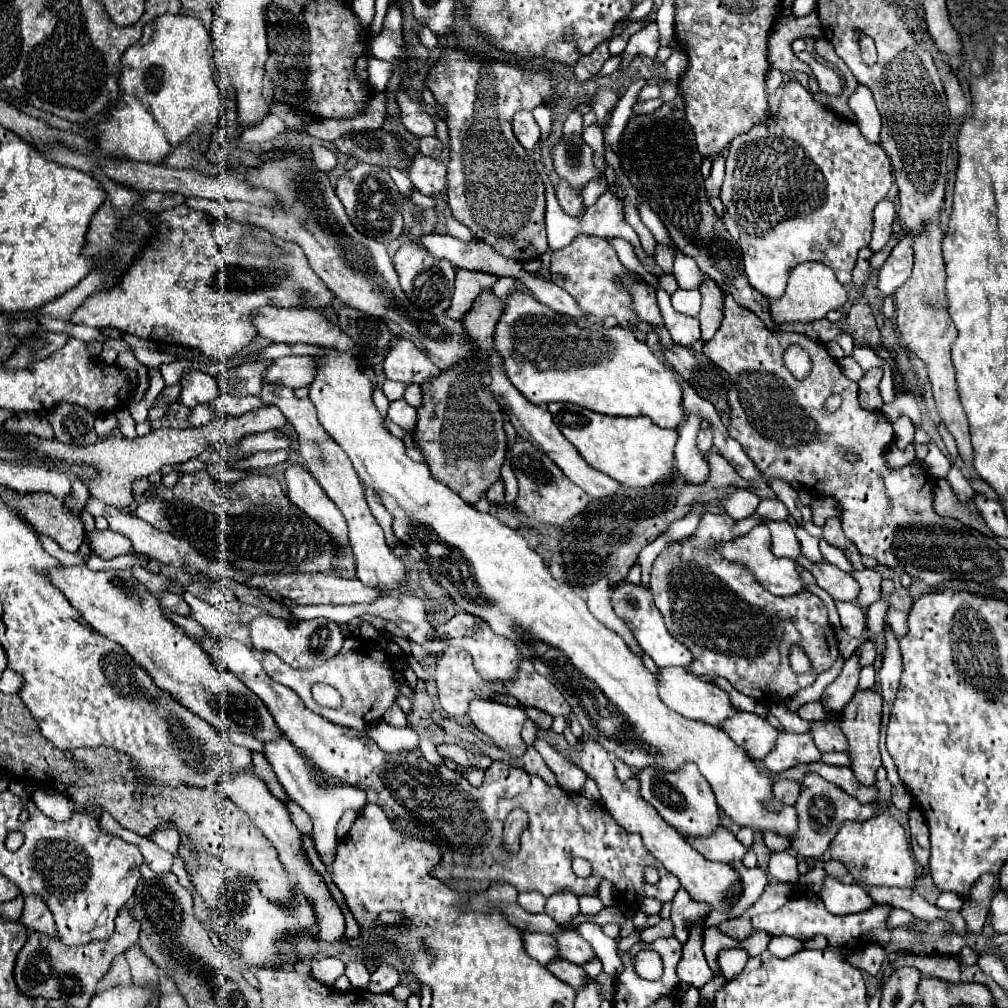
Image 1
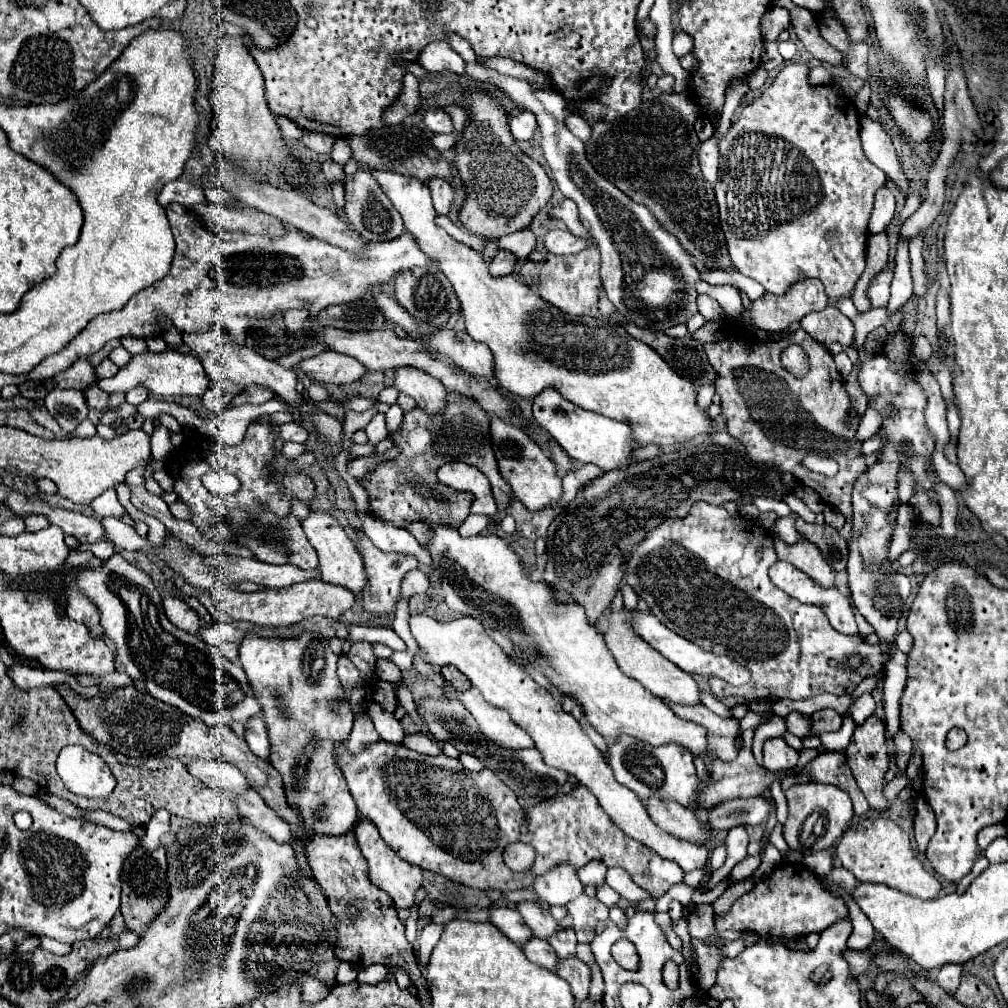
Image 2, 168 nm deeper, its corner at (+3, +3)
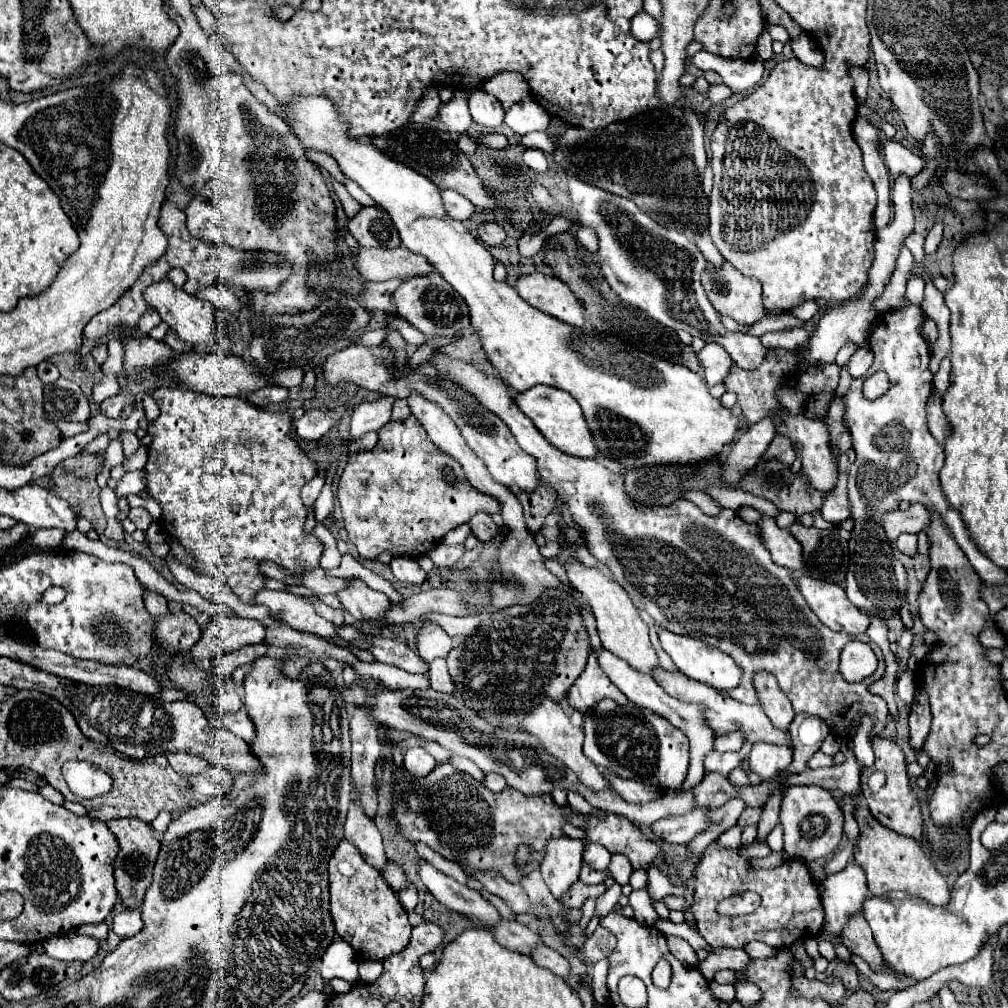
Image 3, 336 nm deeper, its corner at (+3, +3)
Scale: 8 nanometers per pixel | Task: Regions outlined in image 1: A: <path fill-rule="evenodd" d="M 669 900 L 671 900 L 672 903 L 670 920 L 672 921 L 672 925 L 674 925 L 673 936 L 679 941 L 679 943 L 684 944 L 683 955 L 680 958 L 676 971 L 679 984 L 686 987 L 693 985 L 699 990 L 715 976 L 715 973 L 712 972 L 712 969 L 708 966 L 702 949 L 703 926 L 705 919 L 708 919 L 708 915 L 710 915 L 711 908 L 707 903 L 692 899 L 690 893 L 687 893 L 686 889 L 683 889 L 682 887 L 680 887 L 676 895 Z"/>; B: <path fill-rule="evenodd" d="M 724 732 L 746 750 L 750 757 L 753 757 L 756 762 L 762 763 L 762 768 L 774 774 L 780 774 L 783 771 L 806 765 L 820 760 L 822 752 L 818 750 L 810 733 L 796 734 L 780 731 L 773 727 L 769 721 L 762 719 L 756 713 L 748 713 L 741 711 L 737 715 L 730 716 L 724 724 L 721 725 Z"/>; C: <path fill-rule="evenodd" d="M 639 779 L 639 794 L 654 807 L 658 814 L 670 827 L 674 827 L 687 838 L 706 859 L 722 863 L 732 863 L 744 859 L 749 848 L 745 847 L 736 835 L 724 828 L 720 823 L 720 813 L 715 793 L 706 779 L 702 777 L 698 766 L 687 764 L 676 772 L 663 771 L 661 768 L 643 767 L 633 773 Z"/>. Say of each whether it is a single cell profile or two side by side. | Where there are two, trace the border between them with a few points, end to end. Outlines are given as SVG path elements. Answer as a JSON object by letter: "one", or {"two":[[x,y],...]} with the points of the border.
{"A":{"two":[[703,923],[701,921],[697,923],[690,930],[684,945]]},"B":{"two":[[781,734],[761,760],[762,762]]},"C":{"two":[[722,826],[704,837],[689,836],[687,838]]}}

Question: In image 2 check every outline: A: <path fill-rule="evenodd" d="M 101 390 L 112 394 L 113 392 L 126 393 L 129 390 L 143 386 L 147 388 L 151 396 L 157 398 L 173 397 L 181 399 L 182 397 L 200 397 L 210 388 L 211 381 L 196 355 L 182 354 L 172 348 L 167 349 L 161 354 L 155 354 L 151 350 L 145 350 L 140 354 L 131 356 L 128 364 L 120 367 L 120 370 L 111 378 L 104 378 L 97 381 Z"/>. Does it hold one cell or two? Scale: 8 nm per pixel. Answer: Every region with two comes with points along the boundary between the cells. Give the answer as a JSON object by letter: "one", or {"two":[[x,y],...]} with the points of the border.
{"A":"one"}

